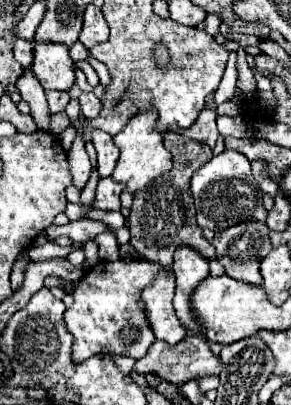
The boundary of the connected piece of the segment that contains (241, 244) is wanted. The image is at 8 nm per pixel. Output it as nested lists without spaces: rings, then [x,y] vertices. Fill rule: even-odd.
[[[252,220],[252,222],[240,222],[236,226],[230,226],[222,232],[218,232],[212,240],[214,248],[216,248],[216,258],[218,262],[224,266],[226,276],[252,284],[252,286],[262,286],[262,274],[260,274],[260,262],[264,260],[264,256],[272,250],[270,238],[268,238],[268,226],[266,222],[260,220]]]

